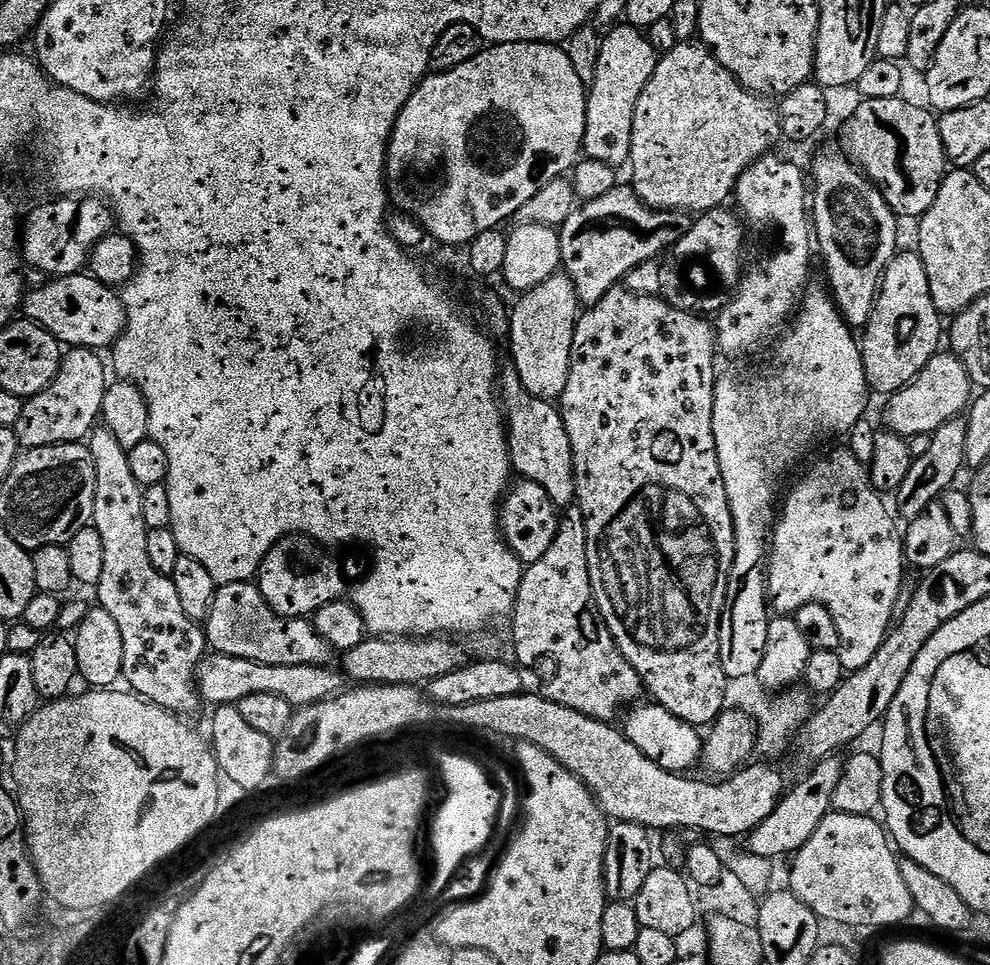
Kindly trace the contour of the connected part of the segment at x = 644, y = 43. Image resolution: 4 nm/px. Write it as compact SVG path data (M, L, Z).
M624 22L613 27L602 39L602 54L598 54L598 70L594 82L588 88L588 113L583 155L590 160L606 162L613 166L628 164L634 130L634 110L650 74L654 74L658 54L650 46L647 35L641 29Z

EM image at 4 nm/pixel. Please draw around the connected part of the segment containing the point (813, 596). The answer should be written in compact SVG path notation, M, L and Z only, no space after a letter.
M836 452L833 456L828 456L825 460L818 461L793 486L792 493L785 500L783 497L782 507L779 509L778 519L770 537L770 551L766 557L766 587L771 607L777 613L784 614L789 611L788 600L811 602L826 606L826 610L830 610L830 618L834 618L834 626L838 626L838 638L840 639L839 656L844 671L848 674L862 670L866 666L866 662L870 662L870 658L874 658L874 654L878 654L885 636L888 635L890 629L893 627L894 617L897 615L896 603L899 602L900 591L904 588L904 568L906 569L906 561L904 558L902 532L899 527L896 529L896 524L898 525L897 517L893 515L890 508L890 513L888 513L888 508L884 505L884 500L885 497L877 492L876 488L872 485L869 469L865 465L864 468L860 465L859 458L852 452Z

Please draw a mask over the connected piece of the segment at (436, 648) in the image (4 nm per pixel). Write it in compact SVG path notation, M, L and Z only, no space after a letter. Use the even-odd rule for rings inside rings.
M443 635L431 638L365 638L361 644L354 646L354 650L343 653L342 672L349 681L360 686L369 684L420 686L442 674L450 674L465 663L464 648L460 644L463 643L445 638Z

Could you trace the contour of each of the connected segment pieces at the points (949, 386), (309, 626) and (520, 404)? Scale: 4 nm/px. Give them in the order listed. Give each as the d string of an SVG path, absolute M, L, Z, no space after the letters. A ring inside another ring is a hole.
M941 351L911 384L887 397L883 427L905 438L934 433L946 422L957 419L967 409L973 396L974 385L966 366L962 366L960 359L951 351Z
M247 580L217 587L216 597L208 611L206 639L212 652L270 666L328 666L334 657L333 648L320 637L311 619L284 618L274 614L266 598L262 598L259 587Z
M508 362L498 372L498 400L506 417L506 431L508 433L508 456L512 459L512 470L517 477L538 482L546 494L550 494L550 502L557 509L563 510L576 499L576 471L574 458L570 446L570 434L566 434L564 419L560 417L559 407L553 401L543 400L526 390L522 386L522 378L512 363Z

